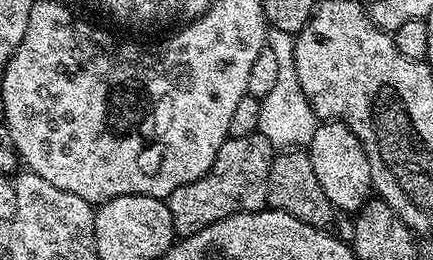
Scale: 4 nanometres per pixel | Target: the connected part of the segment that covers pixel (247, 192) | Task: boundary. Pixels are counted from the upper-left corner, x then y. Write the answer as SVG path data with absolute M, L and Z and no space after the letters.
M260 134L252 136L230 136L219 146L219 154L215 154L215 162L211 162L211 170L203 174L203 178L195 178L195 182L187 182L187 186L179 186L167 198L171 210L173 231L184 238L191 234L199 234L199 230L207 230L215 222L240 212L260 212L268 205L267 178L273 165L275 149L267 138Z

